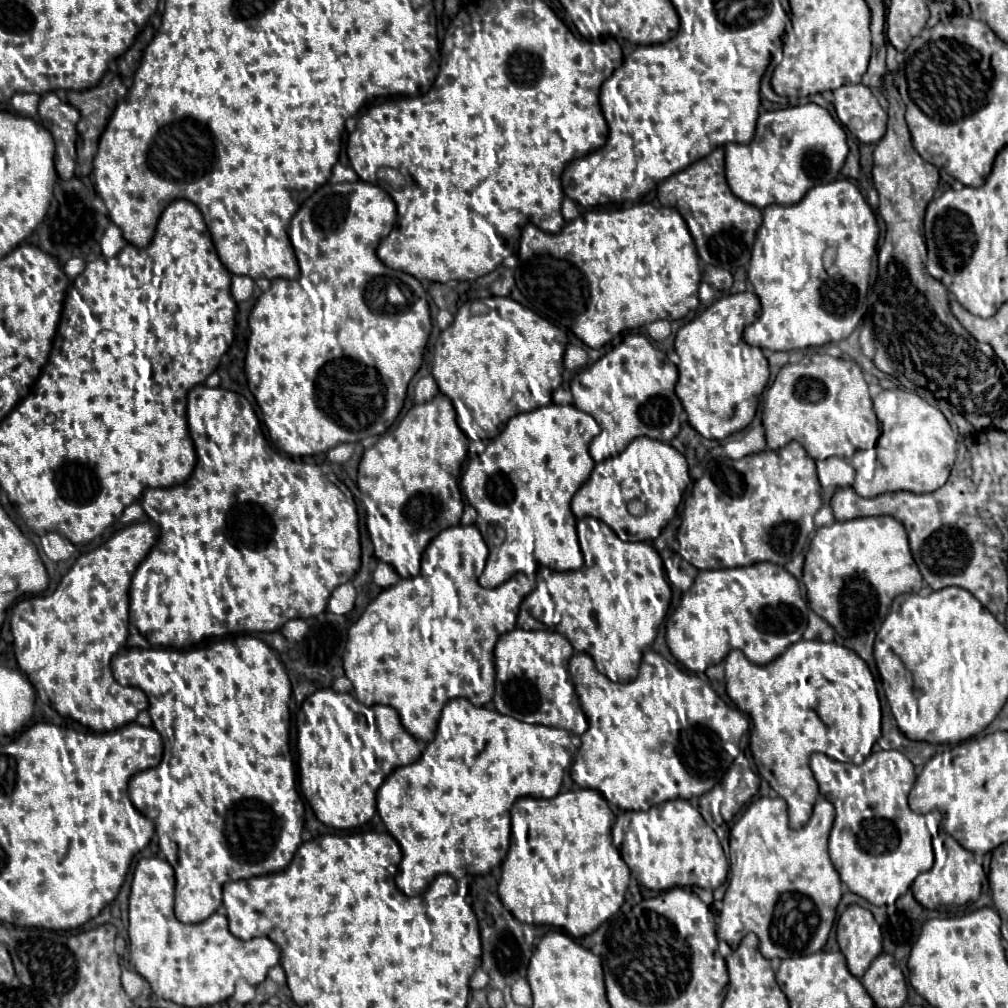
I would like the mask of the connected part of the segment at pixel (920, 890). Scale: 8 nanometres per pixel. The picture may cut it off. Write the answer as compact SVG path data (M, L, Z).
M940 833L935 837L932 840L932 847L935 859L933 867L927 873L921 873L911 885L915 899L927 909L935 909L939 905L965 905L977 901L985 873L983 867L975 861L973 853L963 849L951 835L946 833Z

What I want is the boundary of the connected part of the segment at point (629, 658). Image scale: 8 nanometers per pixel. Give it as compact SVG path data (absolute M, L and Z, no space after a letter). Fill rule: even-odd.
M593 517L579 520L576 529L585 557L583 567L567 572L540 567L533 593L519 607L517 625L521 629L557 627L575 651L593 657L599 672L611 681L627 683L637 677L643 649L653 643L667 615L671 587L665 579L663 561L653 545L621 541L605 523Z

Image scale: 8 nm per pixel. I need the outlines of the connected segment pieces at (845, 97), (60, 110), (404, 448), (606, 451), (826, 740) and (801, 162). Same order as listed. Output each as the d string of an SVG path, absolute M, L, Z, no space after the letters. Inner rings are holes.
M843 85L833 91L839 121L861 141L877 143L887 129L887 113L865 85Z
M45 93L39 103L39 117L55 139L55 169L61 179L71 179L76 166L79 111L63 103L55 93Z
M437 395L429 403L413 405L393 431L381 435L381 439L373 447L363 451L356 483L360 492L365 493L361 501L365 503L365 509L367 509L367 531L375 547L375 557L393 565L401 577L415 577L419 573L421 553L425 551L427 543L439 531L443 531L445 527L451 527L451 523L459 525L464 509L459 477L461 477L461 465L469 460L468 447L469 439L455 421L453 403L445 395Z
M625 335L621 345L613 347L591 367L581 369L571 381L571 393L575 407L593 415L601 427L601 433L589 445L593 461L599 463L619 455L641 435L669 443L679 433L679 417L683 411L673 391L675 383L677 367L645 335Z
M819 639L797 641L773 663L755 665L745 659L741 651L731 651L725 657L725 681L727 695L731 701L751 717L750 748L758 774L765 779L779 797L789 805L789 827L799 829L807 823L813 805L817 801L815 777L809 767L811 753L824 753L835 761L860 765L871 753L873 743L881 737L882 711L876 683L867 663L851 649L837 643L825 643ZM819 717L829 717L829 725L835 725L837 733L828 731L827 725Z
M807 103L801 107L787 107L767 111L759 115L757 131L753 141L747 147L741 147L739 143L727 143L725 145L725 171L727 171L727 183L731 191L745 203L755 205L759 209L779 203L779 205L795 205L803 199L803 195L821 183L831 183L837 179L845 157L849 153L847 137L843 127L829 115L827 109Z

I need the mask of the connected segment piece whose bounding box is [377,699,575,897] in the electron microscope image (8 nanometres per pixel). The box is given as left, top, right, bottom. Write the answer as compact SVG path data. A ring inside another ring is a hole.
M451 699L441 713L437 735L427 745L421 759L397 767L377 791L377 812L386 831L399 841L403 853L395 877L397 887L409 897L423 895L439 873L461 879L465 875L483 875L499 865L509 849L509 809L513 801L519 797L555 797L573 753L575 745L565 729L529 725L493 709L475 707L467 699Z

